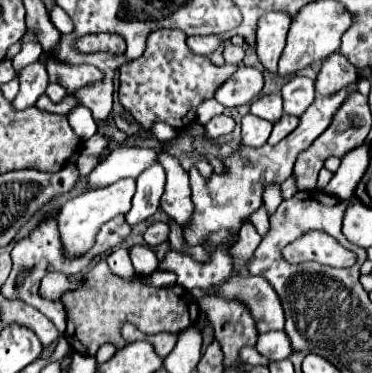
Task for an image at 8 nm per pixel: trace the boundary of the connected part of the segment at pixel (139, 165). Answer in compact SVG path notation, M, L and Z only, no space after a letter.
M126 144L116 146L116 150L100 162L88 176L92 186L108 186L120 178L136 178L148 164L156 164L158 150L152 148L128 148Z

